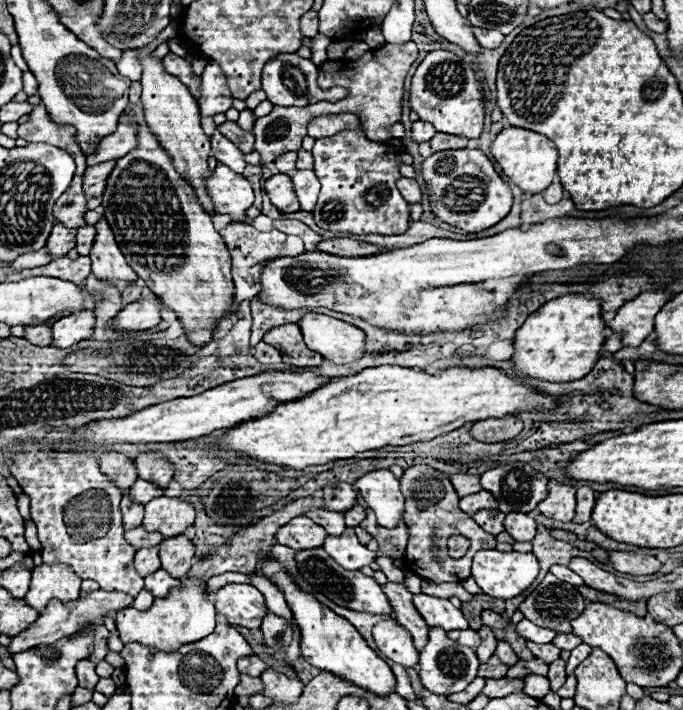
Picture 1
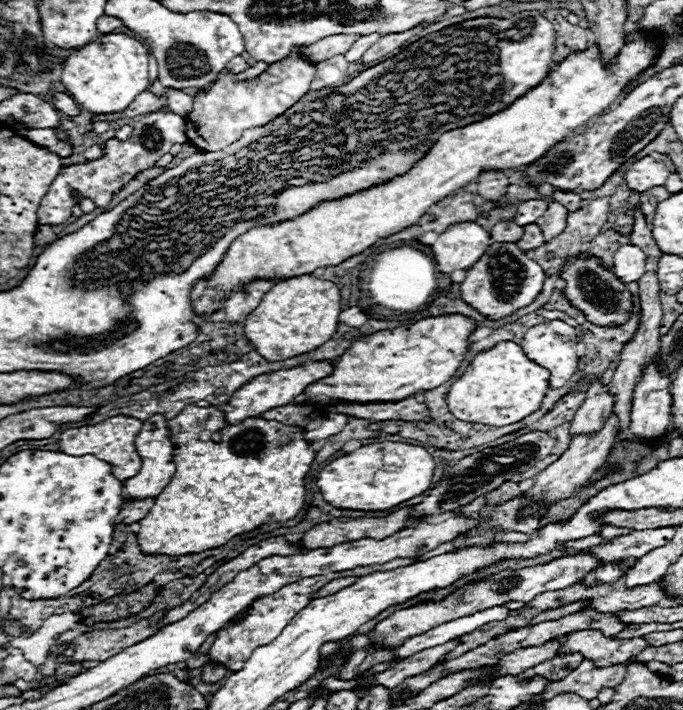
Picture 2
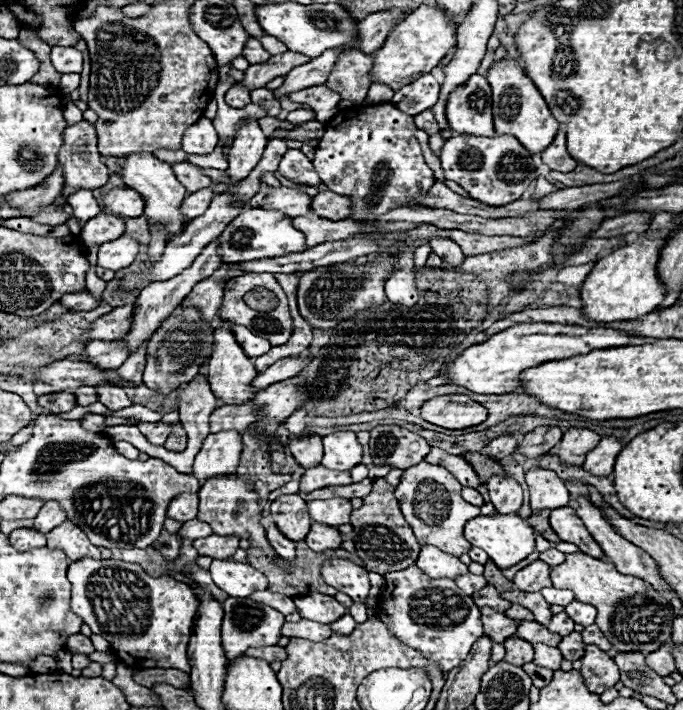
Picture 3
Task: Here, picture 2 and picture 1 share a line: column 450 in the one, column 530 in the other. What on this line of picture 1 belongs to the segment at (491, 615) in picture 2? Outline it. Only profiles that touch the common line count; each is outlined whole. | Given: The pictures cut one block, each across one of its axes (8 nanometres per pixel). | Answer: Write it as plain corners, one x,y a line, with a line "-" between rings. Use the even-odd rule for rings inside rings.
526,618
520,620
520,622
516,624
516,632
518,632
522,638
532,640
532,642
540,642
540,644
544,644
544,642
552,642
552,638
556,636
556,630
540,628
540,626
532,624
532,622
526,620

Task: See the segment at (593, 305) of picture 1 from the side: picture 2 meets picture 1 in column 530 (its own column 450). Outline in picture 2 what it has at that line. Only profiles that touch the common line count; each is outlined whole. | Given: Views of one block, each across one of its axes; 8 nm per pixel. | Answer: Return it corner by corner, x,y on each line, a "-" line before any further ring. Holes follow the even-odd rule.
450,314
450,316
422,318
410,326
398,326
392,330
380,330
376,334
364,336
362,340
354,342
336,360
332,376
310,384
304,394
310,398
310,404
326,408
330,400
336,400
336,402
394,402
396,400
398,402
402,398
414,396
416,392
432,390
456,374
460,360
464,360
464,354
470,348
468,338
472,336
474,330
476,330
476,324
472,318
466,318
462,314

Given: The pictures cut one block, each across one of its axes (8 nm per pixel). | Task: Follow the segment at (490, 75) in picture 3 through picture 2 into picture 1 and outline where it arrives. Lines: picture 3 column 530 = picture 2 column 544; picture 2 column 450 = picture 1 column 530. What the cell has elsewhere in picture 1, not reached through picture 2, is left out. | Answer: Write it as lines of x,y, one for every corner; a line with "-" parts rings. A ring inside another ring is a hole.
508,126
492,142
492,154
494,154
496,162
500,164
502,172
510,178
510,182
514,182
516,186
520,186
520,190
524,190
528,194
542,192
544,188
550,186
552,178
556,176
556,164
558,164
556,146
552,140
544,138
538,132

